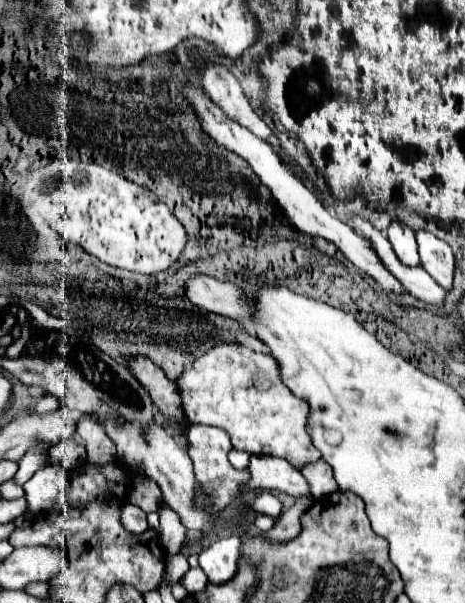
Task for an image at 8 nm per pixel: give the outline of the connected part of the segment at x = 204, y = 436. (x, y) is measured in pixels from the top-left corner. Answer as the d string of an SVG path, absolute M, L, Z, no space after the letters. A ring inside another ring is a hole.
M193 424L187 432L187 438L191 440L191 448L189 448L189 456L195 464L195 476L199 476L199 484L203 488L205 494L213 494L215 500L219 500L219 508L229 506L239 492L245 488L245 484L249 482L251 474L247 468L243 470L235 470L229 460L227 460L227 452L233 448L231 440L227 436L227 432L223 432L221 428L211 428L211 426L201 426L201 424Z

